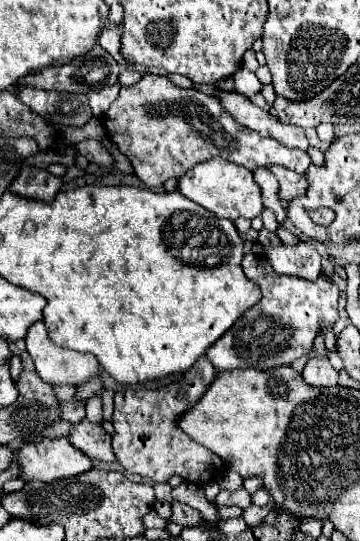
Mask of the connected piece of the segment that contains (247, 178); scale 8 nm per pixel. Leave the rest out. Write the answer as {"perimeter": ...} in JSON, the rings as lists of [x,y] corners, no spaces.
{"perimeter":[[[211,158],[205,160],[201,164],[197,164],[195,168],[187,170],[177,184],[177,190],[197,202],[199,206],[211,210],[213,214],[217,214],[219,218],[229,218],[229,220],[237,220],[237,218],[255,218],[261,214],[263,204],[261,204],[261,188],[255,184],[253,174],[237,164],[231,164],[223,158]]]}

